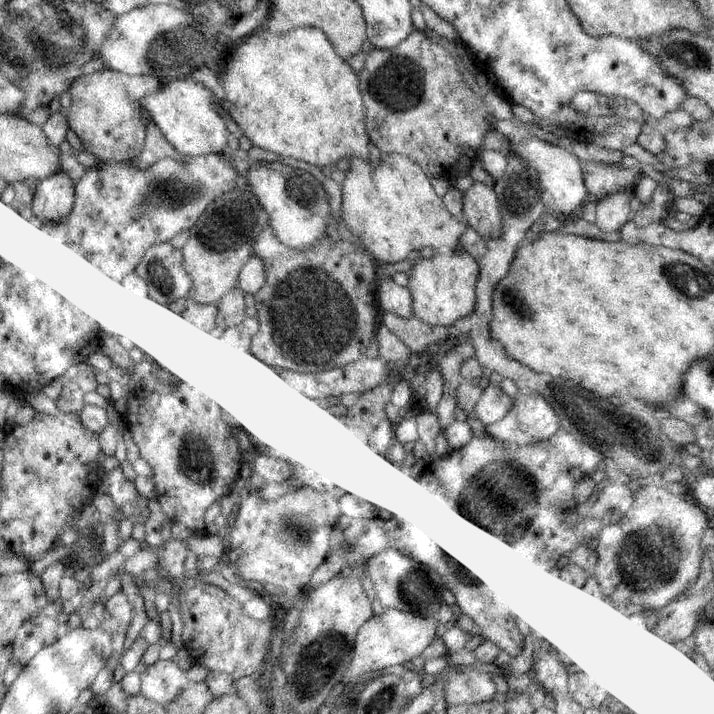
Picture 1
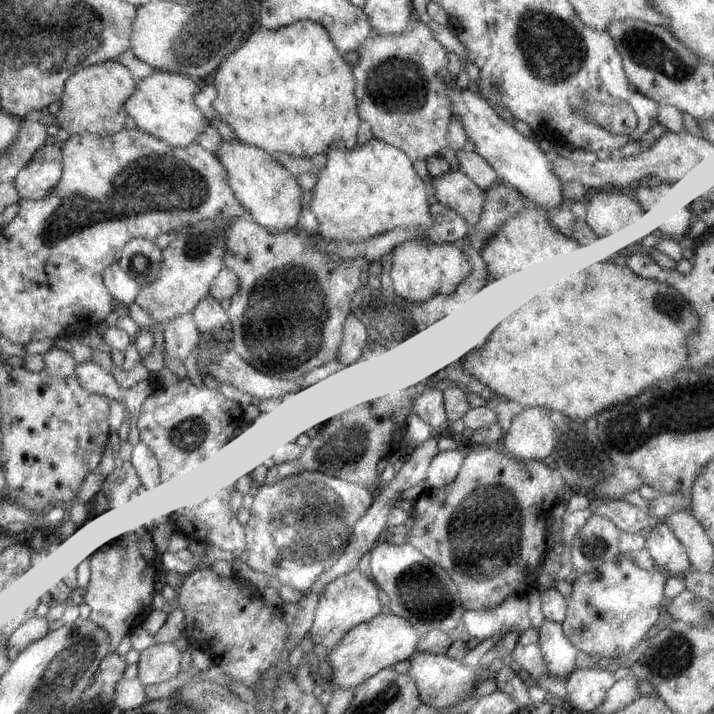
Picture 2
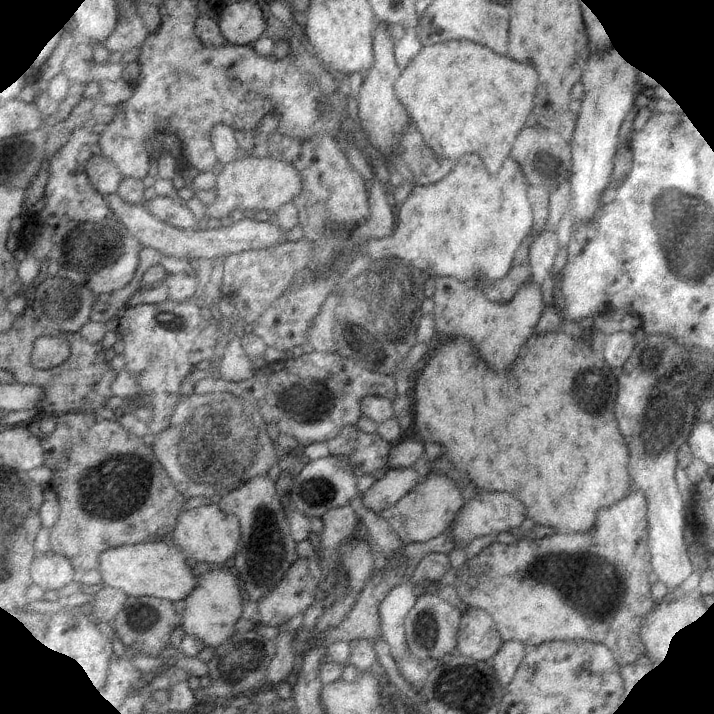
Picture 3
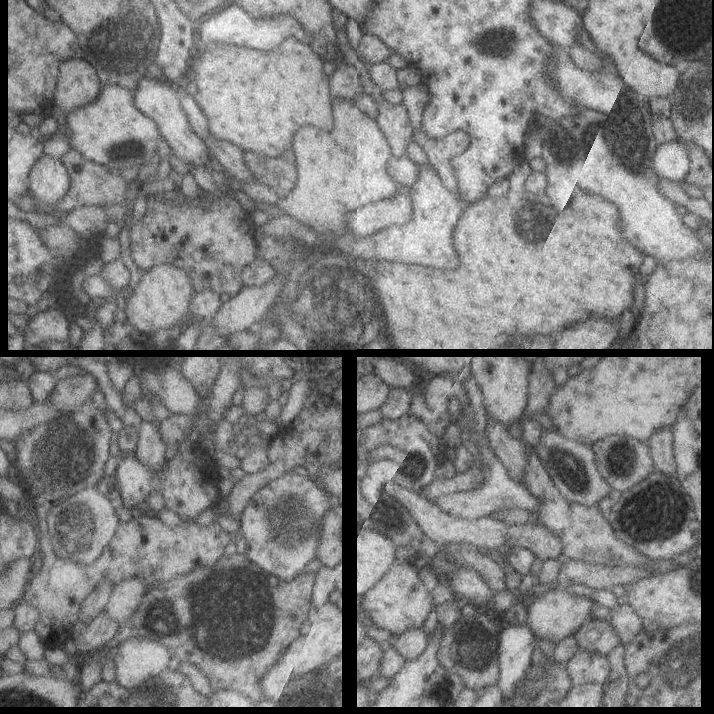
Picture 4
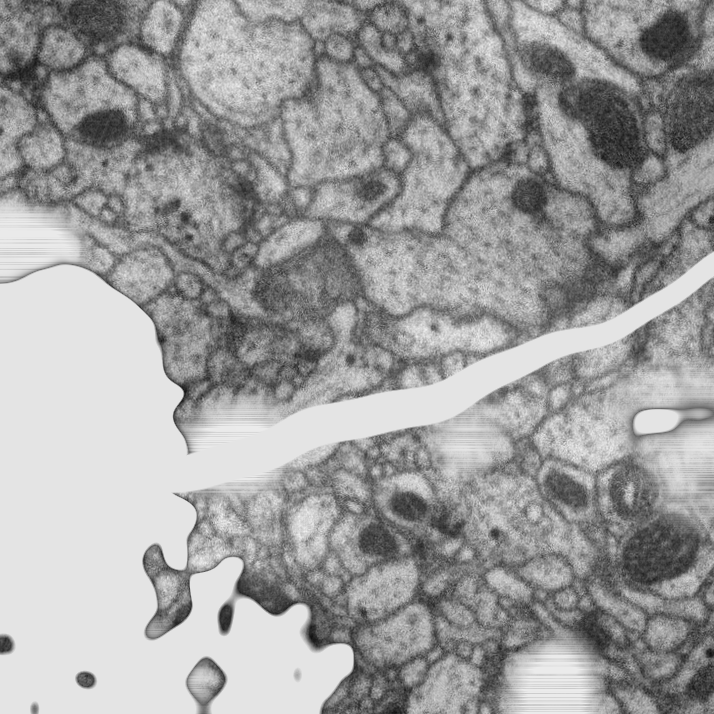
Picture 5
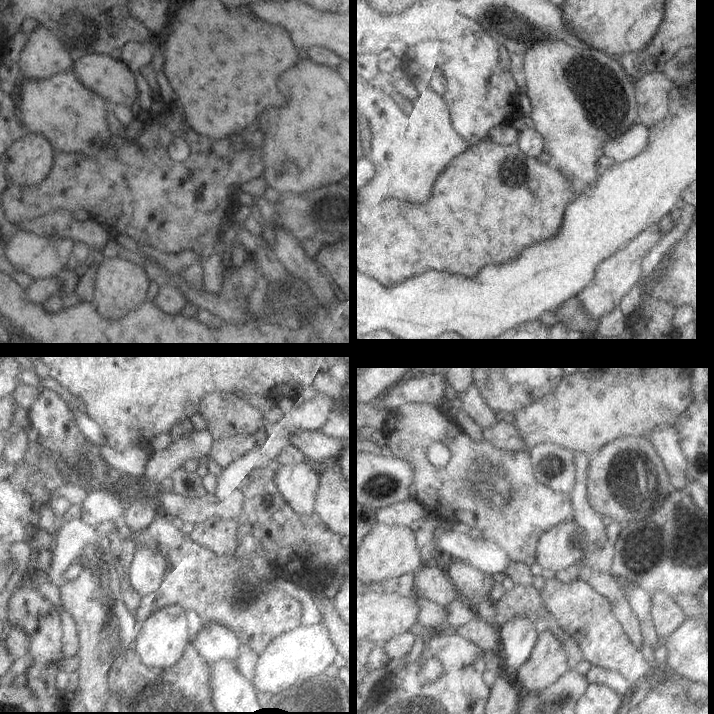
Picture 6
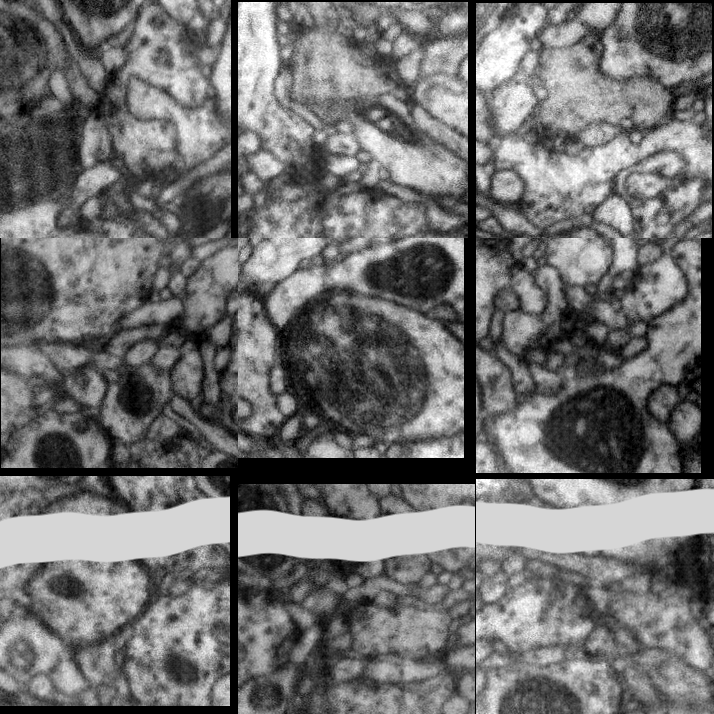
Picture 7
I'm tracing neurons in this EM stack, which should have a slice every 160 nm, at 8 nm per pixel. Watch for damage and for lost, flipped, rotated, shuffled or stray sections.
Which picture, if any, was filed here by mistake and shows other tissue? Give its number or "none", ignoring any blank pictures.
7

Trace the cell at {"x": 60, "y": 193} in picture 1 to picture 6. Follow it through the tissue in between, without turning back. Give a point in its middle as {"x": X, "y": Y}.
{"x": 29, "y": 160}

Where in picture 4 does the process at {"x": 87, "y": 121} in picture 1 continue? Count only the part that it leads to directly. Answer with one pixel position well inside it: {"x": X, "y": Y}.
{"x": 78, "y": 84}

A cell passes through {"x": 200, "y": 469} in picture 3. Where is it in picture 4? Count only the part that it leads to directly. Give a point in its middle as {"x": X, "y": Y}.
{"x": 282, "y": 524}

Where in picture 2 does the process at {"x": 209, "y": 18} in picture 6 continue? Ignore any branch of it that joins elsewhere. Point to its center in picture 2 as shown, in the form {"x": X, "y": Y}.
{"x": 287, "y": 91}

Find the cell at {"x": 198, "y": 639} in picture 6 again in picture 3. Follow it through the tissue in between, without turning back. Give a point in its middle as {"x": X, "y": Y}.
{"x": 50, "y": 571}

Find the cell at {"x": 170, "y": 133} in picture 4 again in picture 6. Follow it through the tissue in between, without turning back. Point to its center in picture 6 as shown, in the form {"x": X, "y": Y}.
{"x": 106, "y": 75}

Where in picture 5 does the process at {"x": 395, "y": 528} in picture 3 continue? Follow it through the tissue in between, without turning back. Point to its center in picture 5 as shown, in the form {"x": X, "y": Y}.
{"x": 520, "y": 404}

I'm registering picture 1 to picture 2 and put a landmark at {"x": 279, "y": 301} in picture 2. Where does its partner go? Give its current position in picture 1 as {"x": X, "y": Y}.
{"x": 295, "y": 296}

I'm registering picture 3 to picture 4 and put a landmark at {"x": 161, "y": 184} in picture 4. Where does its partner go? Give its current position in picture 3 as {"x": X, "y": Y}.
{"x": 331, "y": 91}

